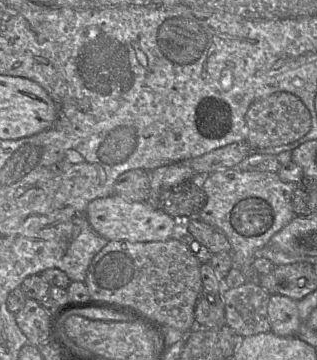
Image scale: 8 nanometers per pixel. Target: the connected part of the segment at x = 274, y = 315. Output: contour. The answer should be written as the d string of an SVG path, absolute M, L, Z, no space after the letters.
M272 294L268 303L271 331L278 336L296 336L301 320L297 301L290 297Z

